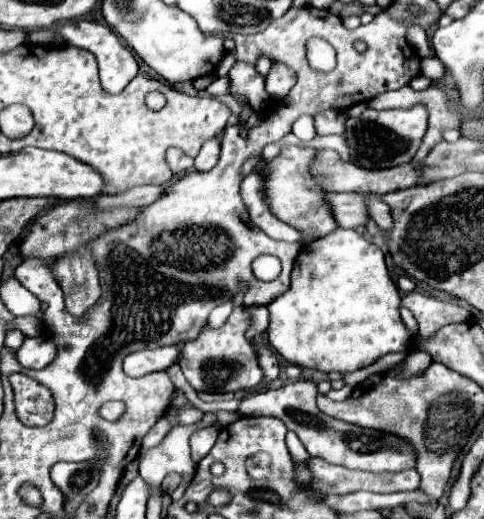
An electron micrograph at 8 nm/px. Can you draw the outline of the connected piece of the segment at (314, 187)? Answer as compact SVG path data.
M285 147L279 157L265 163L265 197L271 205L271 211L285 223L297 227L303 233L301 243L309 243L313 239L319 239L335 229L339 225L335 223L335 217L331 215L331 205L325 199L323 187L319 187L317 179L311 175L311 161L315 159L315 149L303 149L303 147Z

